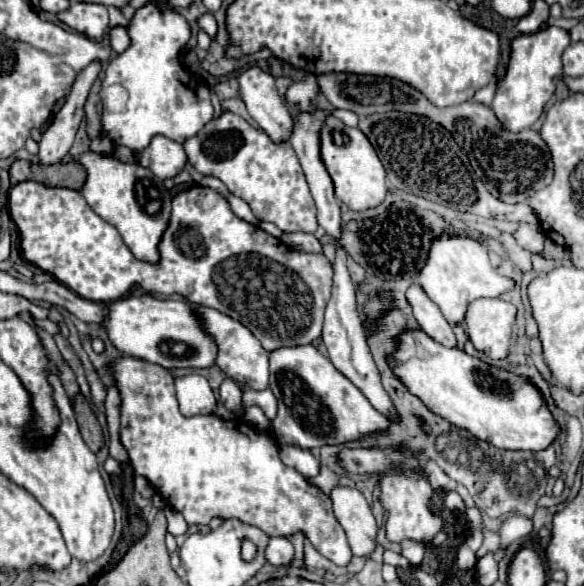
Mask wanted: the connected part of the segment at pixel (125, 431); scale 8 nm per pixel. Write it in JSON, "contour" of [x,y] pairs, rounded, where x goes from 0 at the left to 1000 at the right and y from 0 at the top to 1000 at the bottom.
{"contour":[[[226,608],[205,611],[195,621],[195,645],[209,672],[205,747],[219,768],[229,805],[243,809],[284,853],[288,863],[315,877],[325,898],[353,898],[363,884],[408,884],[452,904],[459,915],[500,915],[507,908],[517,908],[551,949],[579,966],[596,966],[603,942],[586,901],[579,918],[579,887],[568,874],[568,853],[545,829],[534,829],[514,805],[493,799],[479,785],[476,758],[459,737],[449,744],[411,713],[380,717],[366,706],[315,713],[305,700],[295,638],[271,621],[257,621]]]}

